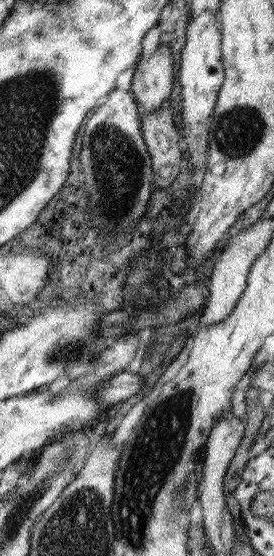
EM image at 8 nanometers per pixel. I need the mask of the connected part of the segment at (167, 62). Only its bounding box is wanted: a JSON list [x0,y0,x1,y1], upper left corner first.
[130,44,176,116]

